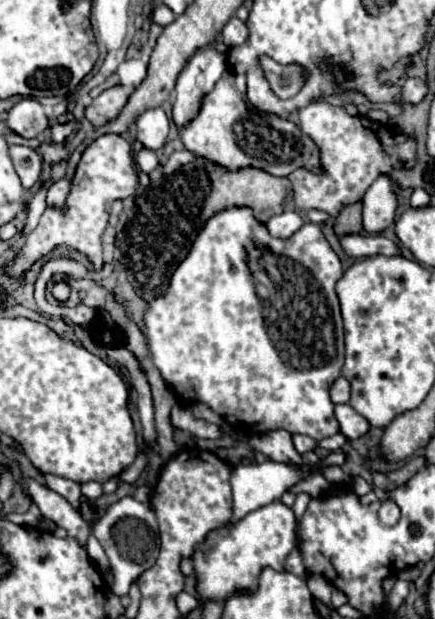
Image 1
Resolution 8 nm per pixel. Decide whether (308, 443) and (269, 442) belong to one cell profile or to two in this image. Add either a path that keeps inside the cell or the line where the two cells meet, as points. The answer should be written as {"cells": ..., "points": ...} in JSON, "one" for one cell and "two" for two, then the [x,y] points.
{"cells":"two","points":[[293,434],[292,441],[294,442],[294,447],[296,448],[296,451],[298,451],[298,453],[301,453],[304,456]]}

